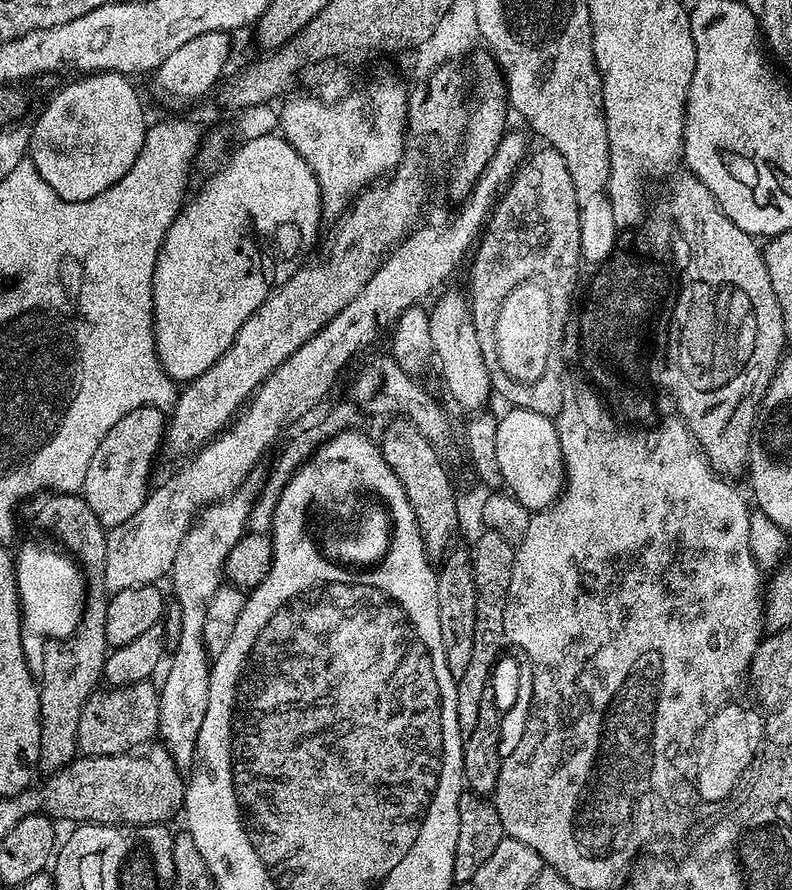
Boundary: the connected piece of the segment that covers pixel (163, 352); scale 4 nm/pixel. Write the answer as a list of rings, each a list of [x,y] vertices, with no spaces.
[[[279,134],[244,140],[241,145],[241,148],[232,157],[229,155],[223,161],[224,169],[214,173],[209,178],[208,185],[193,200],[191,197],[181,207],[178,215],[172,219],[170,230],[164,236],[160,253],[156,255],[154,278],[152,279],[152,325],[156,331],[156,353],[166,374],[177,382],[187,382],[200,377],[226,352],[233,344],[238,330],[246,322],[246,318],[266,300],[270,293],[276,291],[278,282],[289,280],[292,273],[300,267],[302,261],[307,257],[304,255],[311,250],[312,243],[315,242],[316,235],[320,232],[320,220],[322,221],[320,187],[316,181],[314,170],[310,170],[310,166],[302,158],[302,154],[298,154],[298,150],[294,150],[294,146],[290,146],[290,142]]]

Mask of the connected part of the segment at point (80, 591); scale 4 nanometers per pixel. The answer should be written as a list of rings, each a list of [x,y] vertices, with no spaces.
[[[28,540],[16,550],[14,556],[14,587],[19,594],[21,610],[20,637],[27,666],[35,676],[42,672],[46,643],[68,639],[80,627],[80,620],[84,616],[87,585],[83,571],[67,553],[58,550],[40,540]]]

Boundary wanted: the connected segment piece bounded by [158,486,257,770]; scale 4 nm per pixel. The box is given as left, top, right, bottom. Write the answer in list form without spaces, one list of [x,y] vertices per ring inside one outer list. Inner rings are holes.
[[[241,487],[233,492],[227,500],[210,504],[200,511],[200,515],[192,521],[186,538],[182,538],[182,546],[178,546],[178,555],[174,558],[174,566],[170,573],[172,596],[174,601],[182,608],[182,638],[179,639],[176,652],[171,653],[170,660],[172,660],[172,665],[169,666],[168,673],[164,676],[164,685],[161,683],[158,688],[160,694],[160,731],[158,740],[181,770],[191,769],[198,760],[196,743],[198,742],[198,734],[202,730],[202,718],[206,718],[206,702],[210,698],[210,674],[212,673],[210,653],[204,647],[206,608],[210,606],[210,598],[214,598],[214,594],[225,579],[224,563],[230,554],[230,550],[234,550],[234,546],[240,543],[240,539],[249,531],[248,515],[252,509],[252,501],[256,499],[257,489],[248,487]]]

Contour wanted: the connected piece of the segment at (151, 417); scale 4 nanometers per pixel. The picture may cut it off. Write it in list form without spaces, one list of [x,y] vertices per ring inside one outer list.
[[[157,408],[130,410],[130,414],[110,426],[110,434],[102,438],[94,458],[90,458],[82,495],[105,529],[116,528],[126,522],[126,518],[134,518],[134,514],[142,510],[144,499],[150,491],[148,479],[152,476],[152,463],[160,452],[160,444],[165,443],[165,427],[165,413],[159,412]]]

